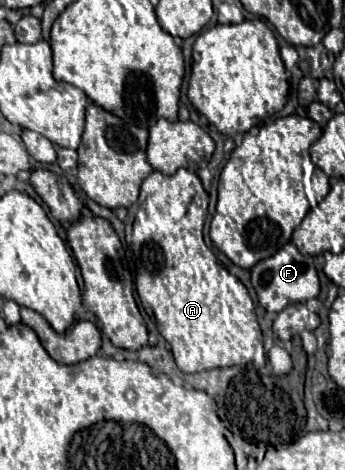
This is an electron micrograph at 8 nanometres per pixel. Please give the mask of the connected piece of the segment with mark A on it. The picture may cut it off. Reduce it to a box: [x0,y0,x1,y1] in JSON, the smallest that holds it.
[124,169,266,373]

